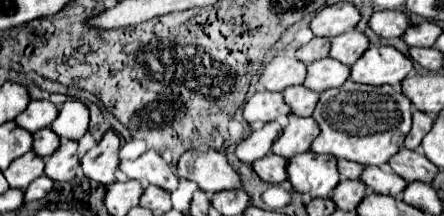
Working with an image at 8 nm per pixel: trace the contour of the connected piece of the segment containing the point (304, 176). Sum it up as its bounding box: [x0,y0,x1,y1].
[288,151,340,197]

